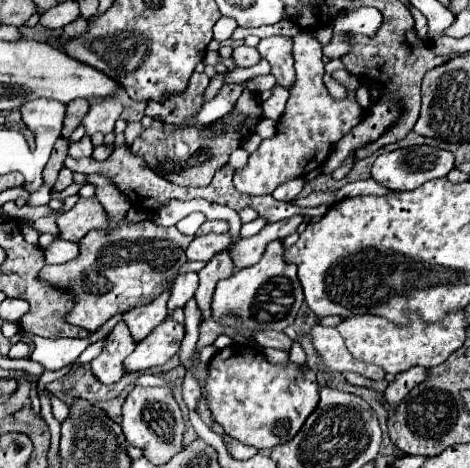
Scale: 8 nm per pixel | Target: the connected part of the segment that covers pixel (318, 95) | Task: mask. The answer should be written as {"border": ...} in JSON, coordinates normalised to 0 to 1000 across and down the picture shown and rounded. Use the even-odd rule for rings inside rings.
{"border":[[[634,71],[626,79],[626,147],[630,169],[613,190],[617,212],[609,220],[609,237],[591,259],[591,280],[583,293],[562,297],[553,314],[532,327],[532,344],[523,361],[498,370],[498,400],[523,417],[570,417],[596,391],[643,378],[668,361],[677,361],[711,310],[736,288],[753,267],[762,267],[774,250],[774,233],[745,212],[711,216],[698,203],[698,190],[685,177],[685,92],[655,75]]]}

